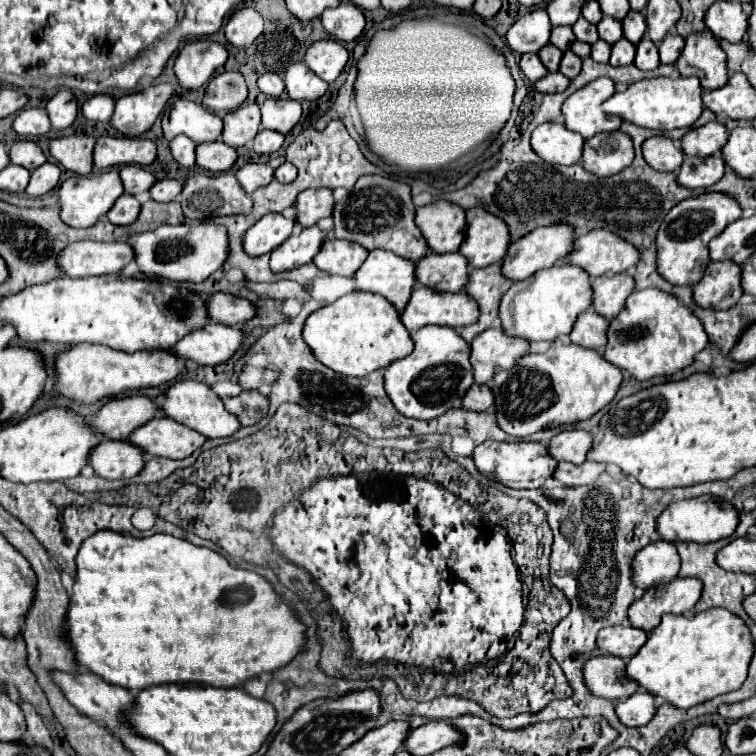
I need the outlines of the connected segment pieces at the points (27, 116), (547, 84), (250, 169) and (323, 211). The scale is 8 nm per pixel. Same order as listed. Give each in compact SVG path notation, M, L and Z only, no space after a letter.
M30 108L16 114L12 128L18 136L42 136L50 130L48 114L42 108Z
M554 72L554 74L546 74L544 78L540 78L534 86L538 92L546 94L546 92L564 92L568 88L570 80L564 78L564 74L560 72Z
M246 164L236 172L236 178L246 194L252 194L256 188L270 184L274 178L274 170L268 164Z
M304 190L296 198L294 206L296 206L296 222L302 228L310 228L320 218L332 214L332 206L334 206L332 190Z

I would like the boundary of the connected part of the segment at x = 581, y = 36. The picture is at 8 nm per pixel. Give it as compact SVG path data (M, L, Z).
M580 18L580 20L572 26L572 30L574 30L574 36L576 36L578 40L586 42L586 44L594 44L594 42L598 40L598 30L596 30L596 26L590 24L590 22L584 20L584 18Z

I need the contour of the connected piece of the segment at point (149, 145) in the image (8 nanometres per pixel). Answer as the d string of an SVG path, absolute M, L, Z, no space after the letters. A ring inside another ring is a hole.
M102 136L94 146L94 166L104 170L112 166L148 166L156 160L156 144L144 138Z

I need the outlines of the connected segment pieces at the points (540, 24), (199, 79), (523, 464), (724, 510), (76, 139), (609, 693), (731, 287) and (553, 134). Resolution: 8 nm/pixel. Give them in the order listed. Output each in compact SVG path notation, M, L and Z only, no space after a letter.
M538 8L512 24L512 28L506 34L506 42L518 54L538 52L544 44L548 44L550 30L552 26L548 22L546 10Z
M192 40L178 54L174 74L184 90L196 90L206 84L226 60L228 52L224 46L208 40Z
M486 440L478 444L472 452L472 460L480 474L516 490L540 488L548 478L552 478L552 470L558 464L554 458L548 458L548 448L538 442L508 444L508 442L496 442L496 440Z
M712 496L674 502L656 518L656 532L666 542L716 542L720 538L732 536L736 526L738 512L732 508L732 504Z
M62 136L50 142L52 158L62 164L66 170L74 174L90 174L92 172L92 136Z
M594 656L590 658L584 668L584 686L590 690L590 694L598 698L608 700L624 700L638 692L636 682L628 682L624 678L624 660L606 656Z
M710 262L702 280L692 286L692 298L700 308L726 310L740 296L740 266L734 262Z
M546 122L532 132L532 150L548 164L572 166L582 158L584 138L570 132L564 124Z

